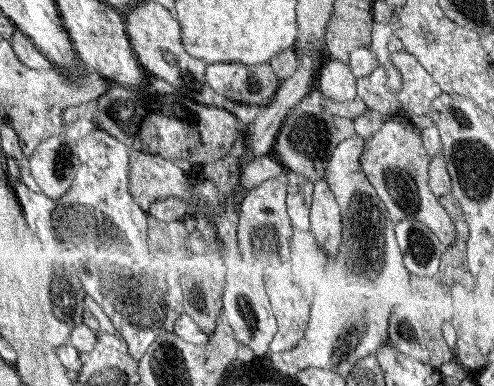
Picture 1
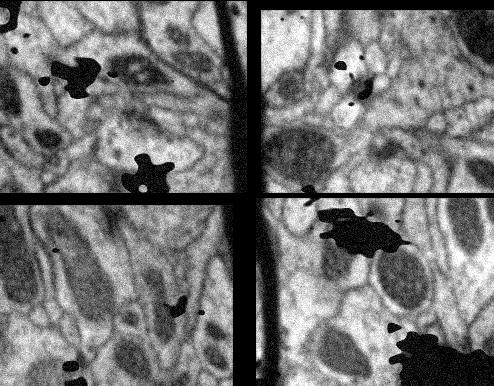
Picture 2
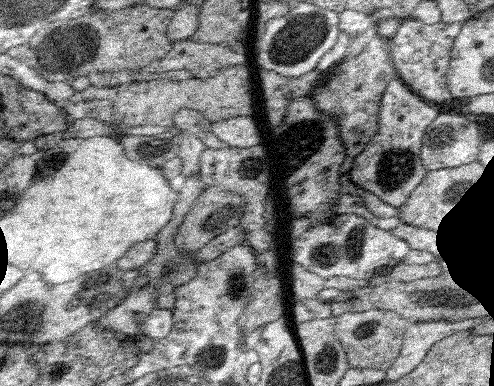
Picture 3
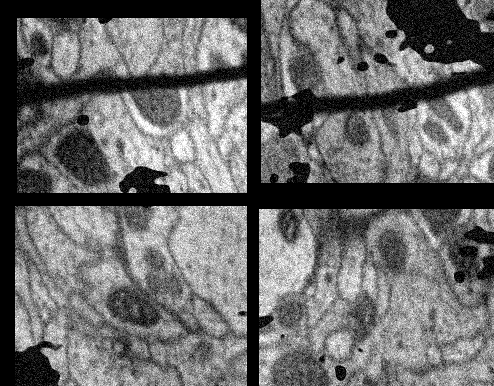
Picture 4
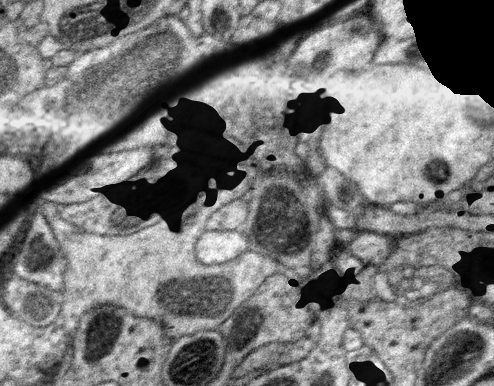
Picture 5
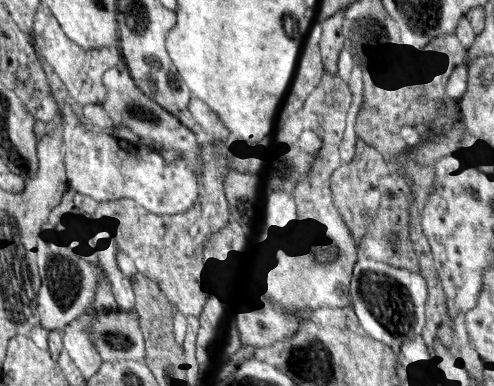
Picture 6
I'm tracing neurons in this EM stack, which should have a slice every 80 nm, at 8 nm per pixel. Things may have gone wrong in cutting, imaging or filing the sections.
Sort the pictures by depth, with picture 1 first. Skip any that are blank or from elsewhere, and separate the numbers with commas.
1, 5, 2, 4, 6, 3

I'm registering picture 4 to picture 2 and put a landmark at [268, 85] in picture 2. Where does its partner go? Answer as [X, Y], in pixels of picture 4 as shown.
[273, 309]

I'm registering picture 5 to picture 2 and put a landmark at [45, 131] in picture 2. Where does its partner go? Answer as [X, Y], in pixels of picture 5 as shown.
[227, 4]

